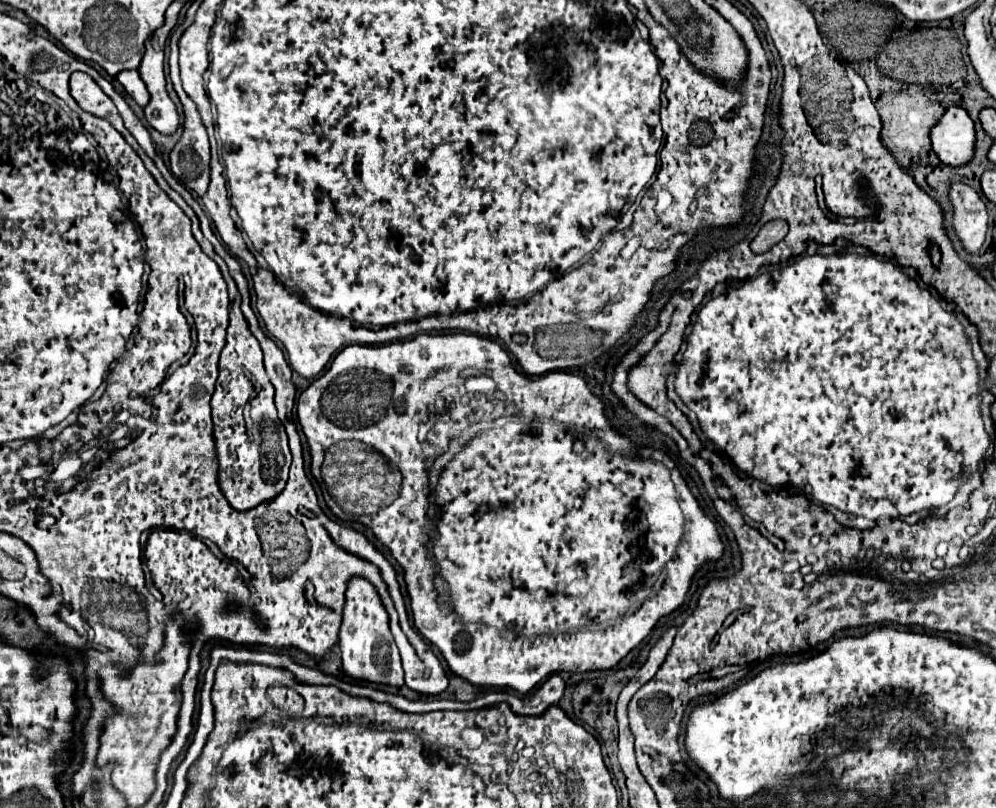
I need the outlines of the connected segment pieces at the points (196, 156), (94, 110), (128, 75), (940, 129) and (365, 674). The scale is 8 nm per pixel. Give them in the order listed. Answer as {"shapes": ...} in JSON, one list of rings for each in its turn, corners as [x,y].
{"shapes":[[[[172,46],[172,52],[170,52],[170,80],[174,84],[174,90],[176,90],[178,98],[180,98],[180,102],[182,102],[182,108],[184,108],[184,128],[182,128],[180,140],[176,142],[176,146],[170,152],[170,168],[172,168],[172,174],[184,186],[188,186],[188,190],[202,196],[206,192],[206,188],[208,188],[208,178],[210,178],[210,166],[208,166],[210,164],[210,144],[208,144],[206,128],[200,122],[200,114],[198,114],[194,102],[182,90],[182,82],[180,82],[180,76],[178,76],[178,50],[176,50],[176,46]]],[[[74,72],[74,74],[70,76],[70,94],[72,94],[74,100],[80,104],[82,110],[86,110],[86,112],[90,112],[90,114],[94,114],[94,116],[98,116],[98,118],[106,118],[106,120],[126,138],[126,142],[138,152],[138,156],[144,160],[148,172],[154,176],[154,180],[158,182],[158,186],[160,186],[162,190],[164,190],[164,186],[168,186],[168,182],[162,178],[162,174],[160,174],[160,170],[156,168],[156,164],[146,156],[146,152],[140,148],[140,144],[136,142],[136,138],[124,128],[124,122],[122,122],[122,118],[120,118],[120,114],[118,114],[114,102],[104,94],[104,90],[102,90],[100,86],[96,86],[96,82],[94,82],[88,74],[84,74],[84,72]]],[[[122,70],[122,72],[116,76],[116,80],[124,86],[124,90],[126,90],[140,106],[146,106],[146,104],[148,104],[150,94],[148,94],[148,90],[146,90],[146,86],[144,86],[144,82],[140,80],[140,76],[138,76],[136,70]]],[[[952,106],[930,132],[932,148],[940,162],[948,166],[966,166],[974,158],[976,132],[966,110]]],[[[354,576],[348,580],[344,616],[342,616],[338,638],[340,638],[340,650],[342,650],[342,664],[350,676],[376,682],[376,684],[380,682],[392,684],[392,686],[404,684],[400,654],[388,626],[388,612],[380,600],[378,590],[360,576]]]]}

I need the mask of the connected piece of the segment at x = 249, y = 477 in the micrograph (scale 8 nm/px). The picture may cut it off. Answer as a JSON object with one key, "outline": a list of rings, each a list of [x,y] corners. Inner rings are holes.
{"outline":[[[172,192],[170,198],[192,220],[194,238],[202,246],[204,254],[210,256],[218,264],[218,268],[228,284],[230,324],[226,330],[226,346],[220,356],[220,376],[218,376],[216,392],[214,392],[210,404],[212,404],[216,452],[218,452],[218,462],[220,462],[220,470],[218,470],[220,488],[222,488],[226,500],[232,504],[232,508],[250,510],[250,508],[258,506],[262,500],[274,498],[284,488],[284,484],[288,480],[288,468],[290,468],[288,436],[286,436],[284,426],[276,414],[274,386],[270,384],[270,378],[262,364],[260,342],[248,330],[248,322],[240,310],[240,292],[236,288],[236,282],[228,274],[224,260],[214,252],[212,244],[202,236],[194,210],[184,202],[184,198],[178,192]]]}

